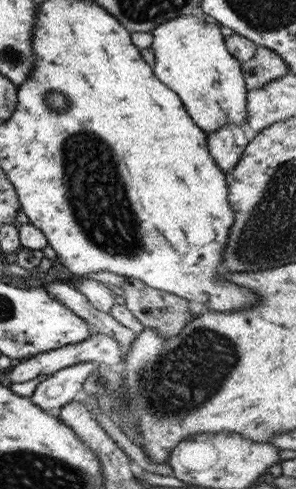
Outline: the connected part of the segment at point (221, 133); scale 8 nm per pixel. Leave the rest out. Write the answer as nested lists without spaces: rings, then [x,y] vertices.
[[[223,125],[215,133],[206,135],[209,155],[222,172],[231,171],[248,143],[237,125]]]

